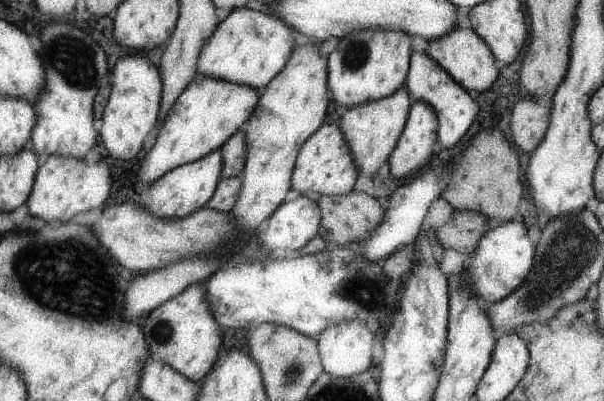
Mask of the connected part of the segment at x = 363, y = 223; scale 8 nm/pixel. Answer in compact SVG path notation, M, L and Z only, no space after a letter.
M354 190L340 196L315 196L314 198L320 205L322 213L319 234L327 243L351 247L361 244L384 221L386 214L384 201Z

